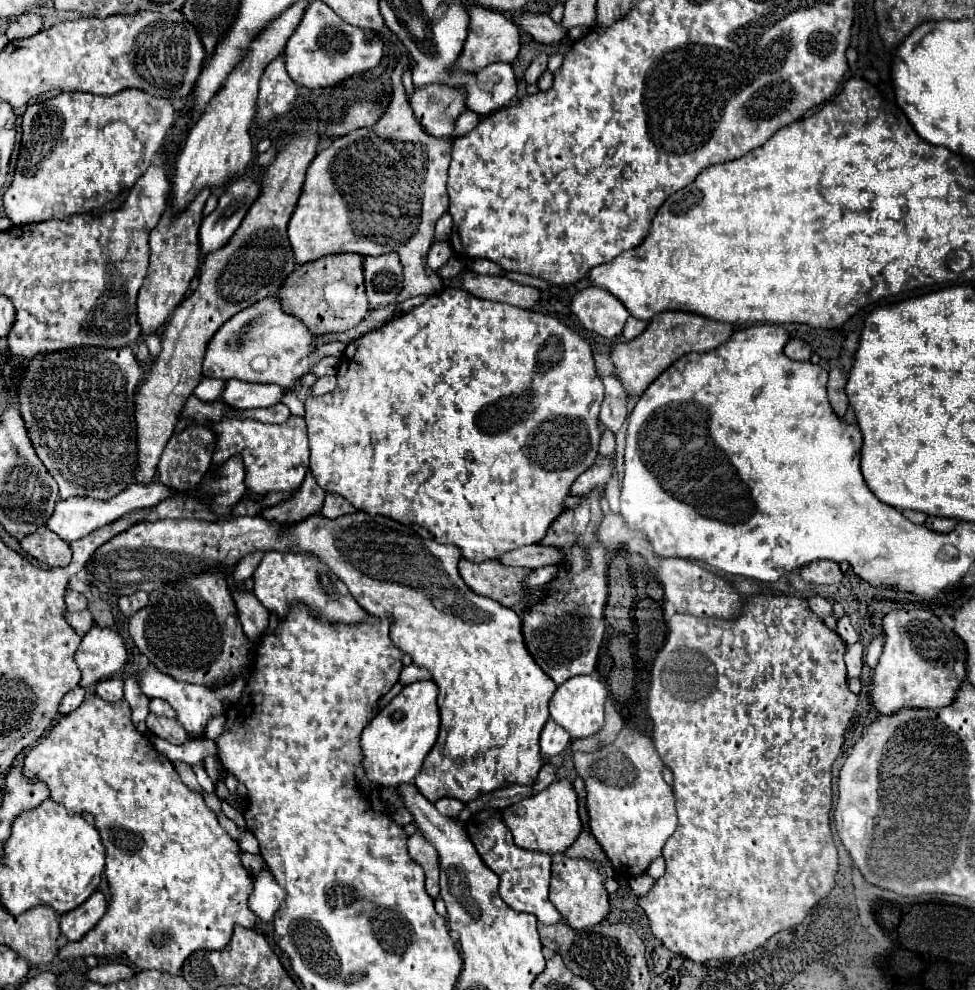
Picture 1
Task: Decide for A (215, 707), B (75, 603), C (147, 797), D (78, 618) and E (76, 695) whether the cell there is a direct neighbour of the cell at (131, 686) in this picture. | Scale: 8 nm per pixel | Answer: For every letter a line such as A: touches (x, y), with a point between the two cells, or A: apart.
A: touches (140, 689)
B: apart
C: touches (131, 718)
D: apart
E: apart

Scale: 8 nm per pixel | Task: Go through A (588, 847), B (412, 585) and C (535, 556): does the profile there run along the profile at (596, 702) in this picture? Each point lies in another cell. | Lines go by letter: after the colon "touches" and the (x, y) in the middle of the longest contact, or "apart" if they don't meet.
A: apart
B: touches (549, 702)
C: apart

